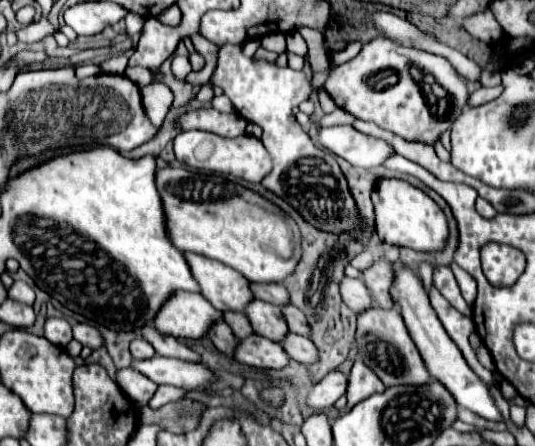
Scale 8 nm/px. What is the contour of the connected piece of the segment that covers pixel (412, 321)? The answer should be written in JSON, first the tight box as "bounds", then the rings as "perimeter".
{"bounds":[391,263,501,421],"perimeter":[[[395,263],[395,277],[393,277],[393,285],[391,285],[391,297],[393,297],[393,303],[401,311],[405,327],[407,327],[413,343],[417,345],[417,349],[419,349],[431,377],[441,381],[451,391],[451,395],[455,397],[455,401],[461,407],[471,409],[473,413],[477,413],[477,415],[481,415],[481,417],[485,417],[489,421],[501,421],[501,413],[495,407],[495,401],[489,395],[487,385],[471,371],[471,367],[463,359],[459,347],[453,343],[453,339],[443,329],[437,313],[429,305],[427,291],[425,291],[421,279],[417,277],[417,273],[413,269],[409,269],[407,265],[403,265],[403,263]]]}

